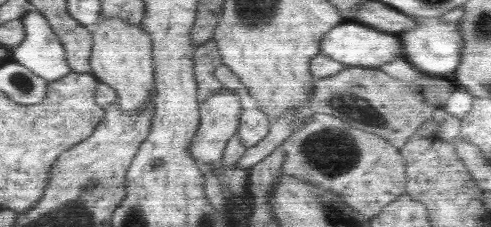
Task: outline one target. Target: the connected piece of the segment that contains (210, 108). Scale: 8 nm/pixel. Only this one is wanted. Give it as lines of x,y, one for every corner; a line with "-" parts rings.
223,64
216,68
214,75
224,88
206,101
199,102
200,125
192,138
189,150
189,154
201,165
214,165
220,161
228,141
237,133
240,114
243,110
240,106
240,93
245,90
245,87
238,79
238,75

